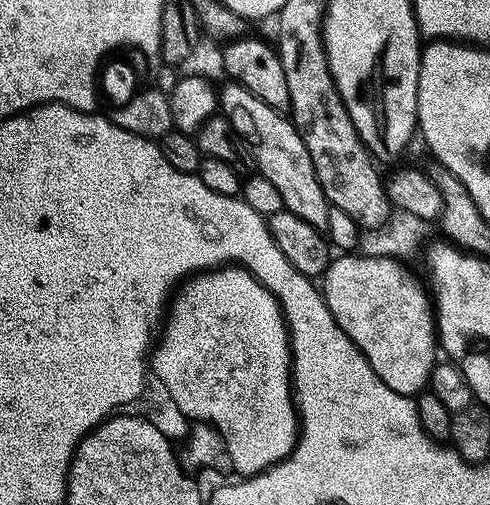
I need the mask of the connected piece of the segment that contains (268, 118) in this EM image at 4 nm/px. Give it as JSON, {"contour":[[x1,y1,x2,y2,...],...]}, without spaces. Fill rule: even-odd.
{"contour":[[229,84,226,90,220,91,219,98,224,117,229,119,234,132,249,147,252,161,261,165,260,177,271,180,271,184,279,188,279,196,283,196,285,209,317,230,328,231,329,201,319,184,319,176,315,176,311,152,307,152,307,144,293,122,282,111,263,104,263,100,247,92,245,86]]}

